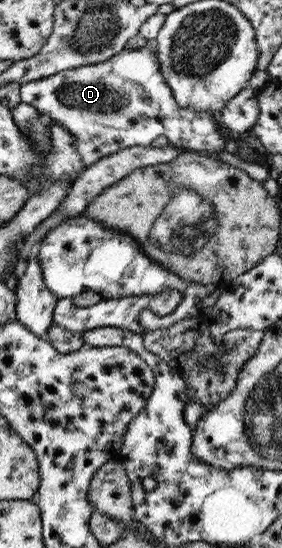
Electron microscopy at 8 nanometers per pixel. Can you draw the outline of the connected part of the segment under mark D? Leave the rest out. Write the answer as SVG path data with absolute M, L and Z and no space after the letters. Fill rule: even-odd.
M146 47L123 49L105 62L62 70L47 78L26 82L20 88L20 101L34 106L43 117L57 121L69 134L73 134L76 141L74 147L87 166L124 148L149 146L159 136L167 138L169 144L180 151L217 153L226 150L220 116L177 105L172 90L161 74L158 56Z

